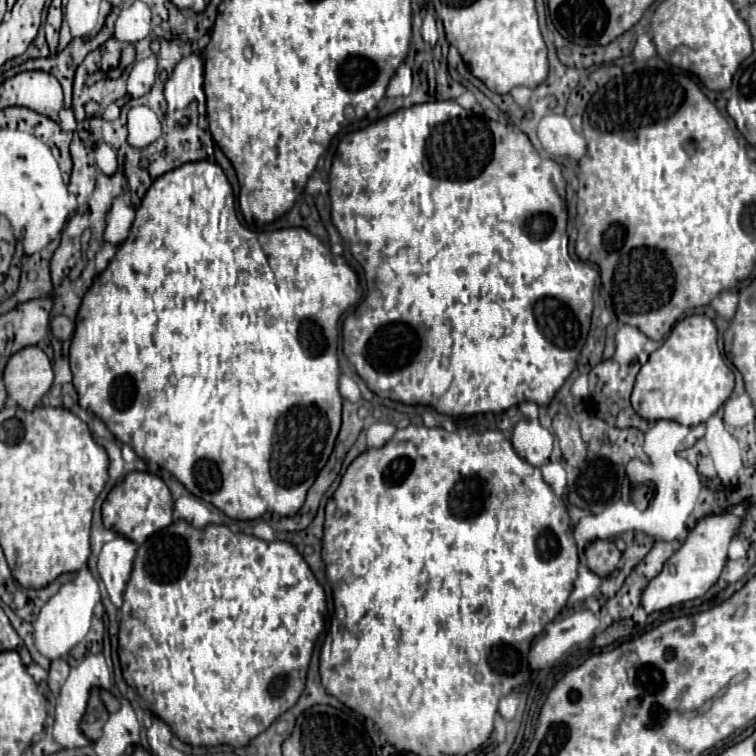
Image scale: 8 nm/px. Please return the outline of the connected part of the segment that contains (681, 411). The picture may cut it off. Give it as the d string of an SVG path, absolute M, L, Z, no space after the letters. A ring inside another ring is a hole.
M691 315L681 319L665 343L649 355L649 361L641 367L631 405L647 421L669 419L681 425L695 427L705 423L733 393L733 371L725 365L717 347L717 329L711 319L703 315Z

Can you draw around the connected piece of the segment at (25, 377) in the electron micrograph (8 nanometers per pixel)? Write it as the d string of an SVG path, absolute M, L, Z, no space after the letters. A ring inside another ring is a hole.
M39 347L17 351L5 367L7 395L25 411L33 411L53 383L49 357Z

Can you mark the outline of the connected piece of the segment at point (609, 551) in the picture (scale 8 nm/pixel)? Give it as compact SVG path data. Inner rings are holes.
M593 541L585 549L585 557L587 557L587 567L595 575L609 577L617 569L621 553L613 541Z

